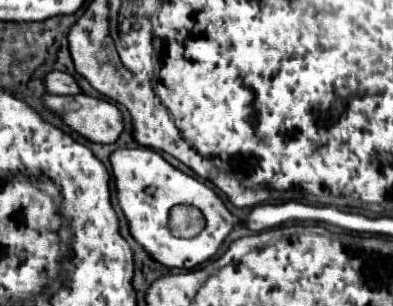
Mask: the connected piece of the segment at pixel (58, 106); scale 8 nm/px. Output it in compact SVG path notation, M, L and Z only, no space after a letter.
M46 94L42 104L60 120L82 134L84 138L100 144L114 144L122 132L122 114L116 104L108 100L90 98L84 94L76 96L54 96Z

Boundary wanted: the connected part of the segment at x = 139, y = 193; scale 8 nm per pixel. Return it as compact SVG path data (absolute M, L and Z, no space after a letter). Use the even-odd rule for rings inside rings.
M118 148L110 154L110 166L116 184L118 204L128 220L130 234L134 240L148 252L150 258L168 268L196 268L210 260L222 240L232 232L240 222L220 200L220 196L210 190L206 184L198 182L194 176L180 172L170 166L156 150L152 148ZM174 204L192 204L204 212L206 228L194 240L174 238L168 230L168 212Z

